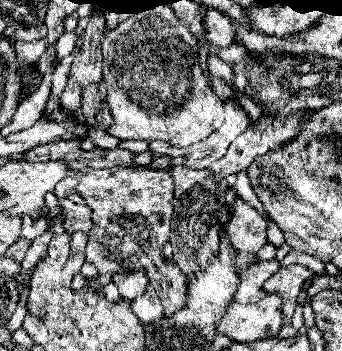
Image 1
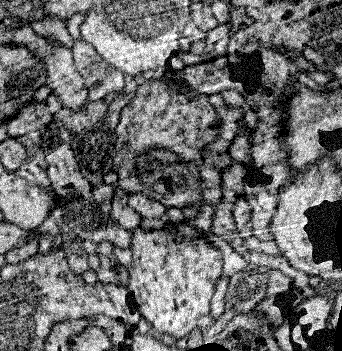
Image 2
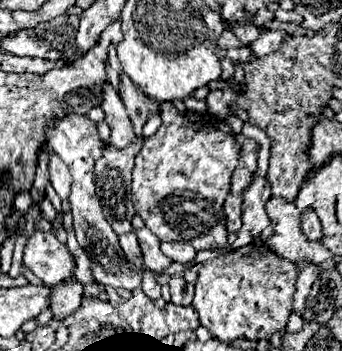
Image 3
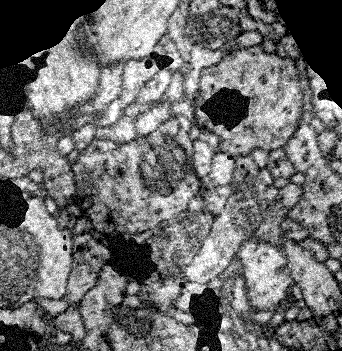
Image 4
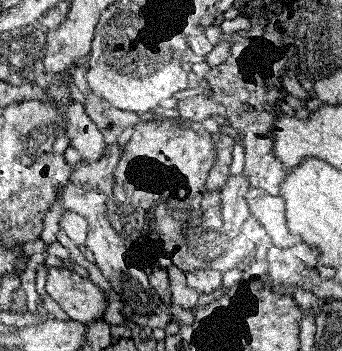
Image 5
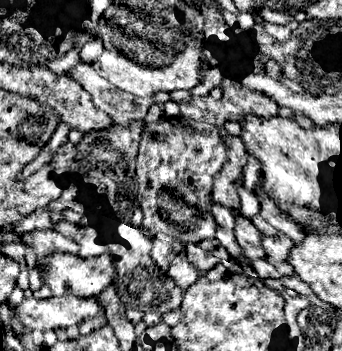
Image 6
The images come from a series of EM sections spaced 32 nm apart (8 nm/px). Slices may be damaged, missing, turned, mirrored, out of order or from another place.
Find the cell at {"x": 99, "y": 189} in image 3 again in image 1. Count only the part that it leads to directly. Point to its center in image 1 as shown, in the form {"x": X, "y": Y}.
{"x": 198, "y": 209}

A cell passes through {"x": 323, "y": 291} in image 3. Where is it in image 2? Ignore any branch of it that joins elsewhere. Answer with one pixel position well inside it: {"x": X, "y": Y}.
{"x": 248, "y": 283}

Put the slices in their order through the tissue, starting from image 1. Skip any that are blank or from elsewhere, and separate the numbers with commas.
1, 6, 4, 2, 5, 3

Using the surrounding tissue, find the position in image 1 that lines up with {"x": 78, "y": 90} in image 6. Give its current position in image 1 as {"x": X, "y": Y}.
{"x": 237, "y": 141}

